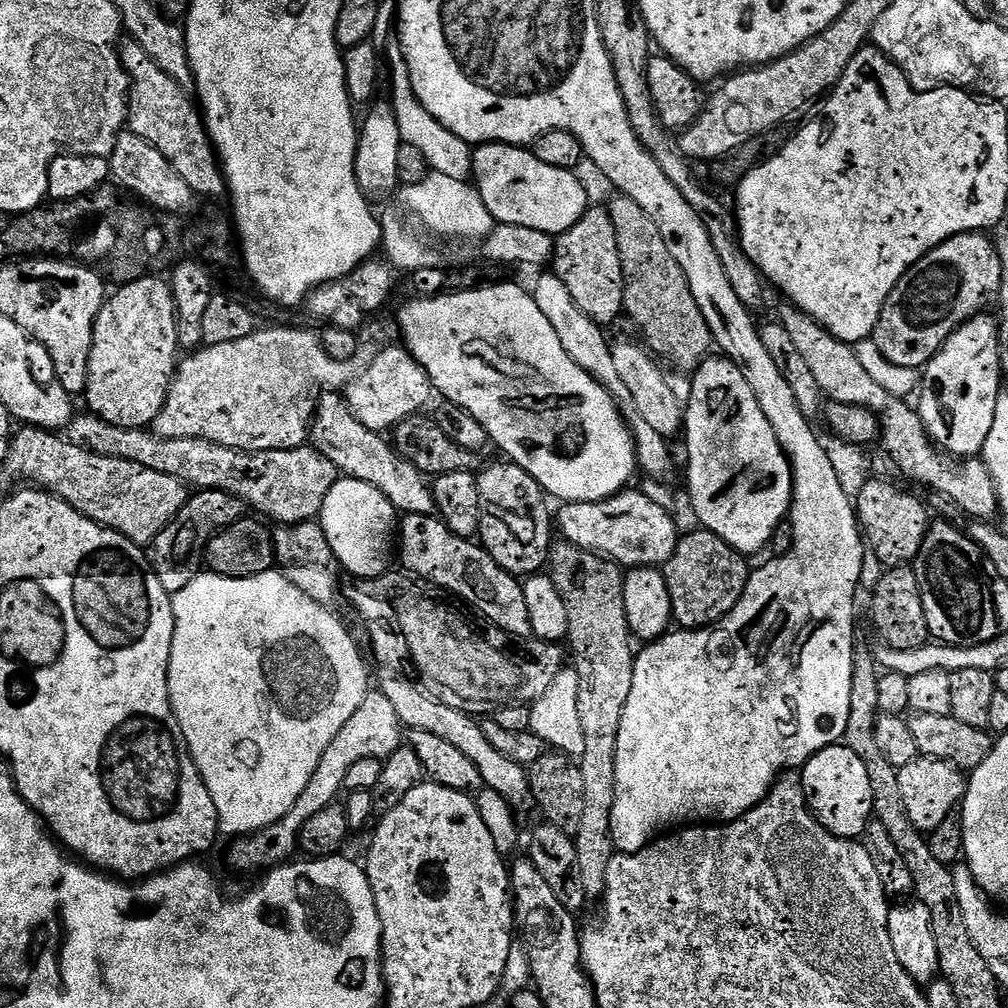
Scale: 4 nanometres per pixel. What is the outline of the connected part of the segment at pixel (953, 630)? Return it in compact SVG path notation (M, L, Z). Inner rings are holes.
M933 523L929 527L914 561L914 571L922 594L922 606L926 610L928 630L937 641L945 644L960 644L964 648L969 648L975 644L990 642L995 636L1000 635L1002 631L1000 608L996 605L996 592L992 589L994 569L986 562L980 547L969 540L955 523Z

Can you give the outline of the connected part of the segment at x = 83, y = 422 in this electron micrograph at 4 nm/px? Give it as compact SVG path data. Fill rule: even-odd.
M76 414L66 429L66 439L74 446L85 448L86 451L99 456L118 458L126 462L138 462L155 472L165 472L178 478L185 486L191 486L196 490L229 492L230 495L244 501L249 509L257 508L261 512L257 512L261 517L267 518L269 521L277 520L275 523L280 526L307 524L315 521L326 502L326 494L330 494L330 490L336 485L338 479L334 462L330 462L330 458L326 458L311 446L278 450L277 452L241 452L209 440L195 440L194 438L165 440L163 436L157 436L155 431L114 426L107 424L101 416L91 414L85 414L85 416Z

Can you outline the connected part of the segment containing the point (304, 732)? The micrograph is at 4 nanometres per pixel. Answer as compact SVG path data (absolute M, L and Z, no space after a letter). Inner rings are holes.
M280 570L237 580L220 576L217 572L201 571L185 588L175 592L172 596L172 609L176 619L168 667L172 713L180 723L184 743L198 766L201 778L206 782L206 790L210 790L210 798L214 798L214 806L220 819L220 832L232 836L231 838L251 836L253 832L261 832L263 828L269 828L274 822L281 820L294 806L294 802L298 802L298 798L306 790L306 782L314 778L314 770L318 770L318 762L322 762L326 746L330 746L330 742L338 738L338 730L342 730L342 726L350 722L354 710L362 706L362 698L366 698L370 691L364 656L360 653L355 638L348 633L347 626L332 613L333 609L302 594L302 590L298 590L298 586L294 586L294 582L285 578Z

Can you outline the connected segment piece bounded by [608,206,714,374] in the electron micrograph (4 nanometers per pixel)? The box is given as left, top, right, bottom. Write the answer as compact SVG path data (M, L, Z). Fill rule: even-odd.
M635 206L627 207L608 208L622 262L624 312L640 327L643 343L661 361L669 360L674 367L681 368L681 373L691 373L709 359L708 351L714 348L712 331L706 318L702 318L698 302L694 302L694 294L690 294L690 282L682 274L682 266L666 250L666 242L662 242L658 226L650 222L650 214Z

